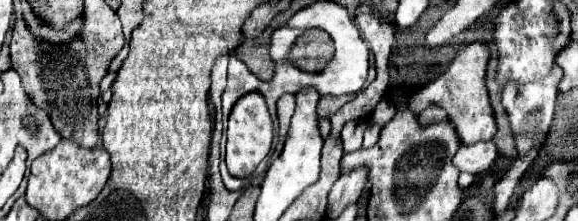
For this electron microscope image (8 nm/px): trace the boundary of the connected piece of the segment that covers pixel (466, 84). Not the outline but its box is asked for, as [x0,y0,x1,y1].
[409,42,497,144]

